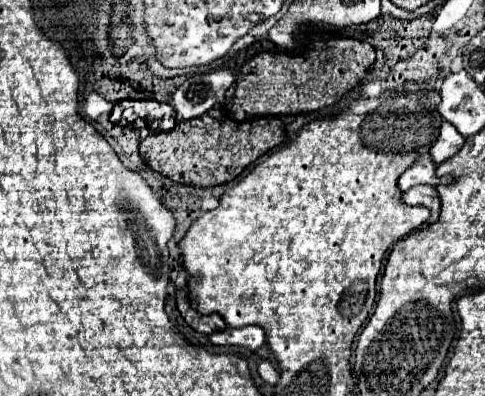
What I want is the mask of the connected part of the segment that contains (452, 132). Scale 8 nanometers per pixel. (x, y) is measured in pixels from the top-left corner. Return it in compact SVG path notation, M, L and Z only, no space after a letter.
M444 121L440 127L438 141L430 149L430 155L432 155L434 163L442 163L448 157L456 155L462 149L462 145L464 145L464 137L458 133L458 129L454 129L454 125Z

